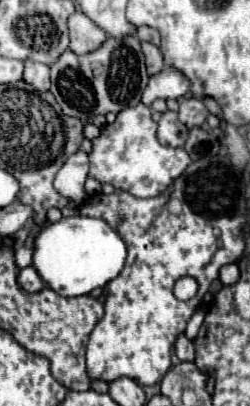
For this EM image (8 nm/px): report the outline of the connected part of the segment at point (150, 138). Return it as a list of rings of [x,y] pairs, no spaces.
[[[143,103],[127,107],[117,113],[113,123],[101,127],[99,137],[95,137],[93,149],[89,153],[89,177],[99,183],[111,183],[115,189],[123,189],[135,197],[157,197],[163,193],[175,177],[179,177],[191,157],[185,149],[171,149],[157,141],[157,123],[151,119],[151,109]]]

